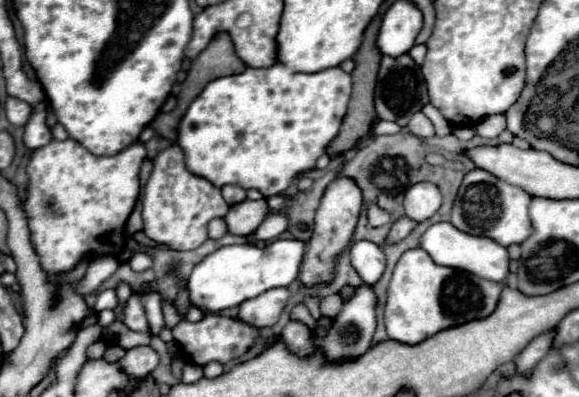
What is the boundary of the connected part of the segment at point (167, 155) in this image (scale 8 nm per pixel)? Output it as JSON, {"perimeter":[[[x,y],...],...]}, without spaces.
{"perimeter":[[[171,145],[159,151],[153,159],[153,171],[143,189],[143,221],[145,235],[155,243],[167,245],[175,251],[189,251],[207,241],[207,223],[213,217],[223,217],[229,211],[221,189],[213,187],[207,179],[187,171],[183,151],[179,145]]]}

